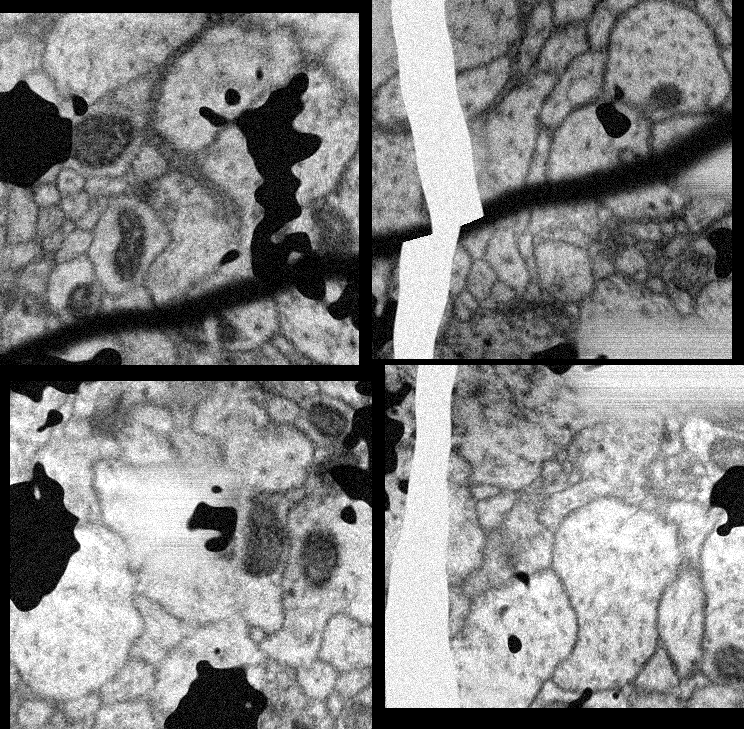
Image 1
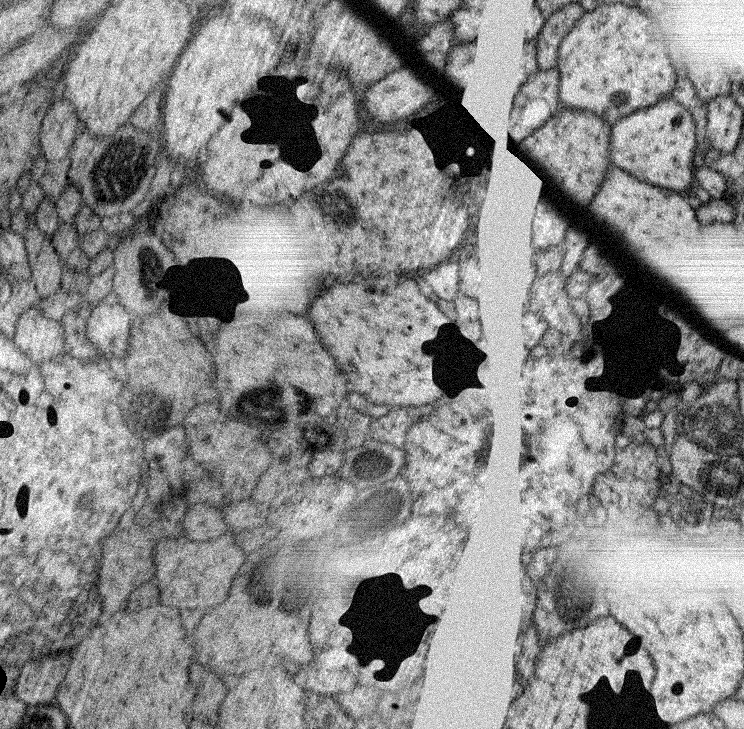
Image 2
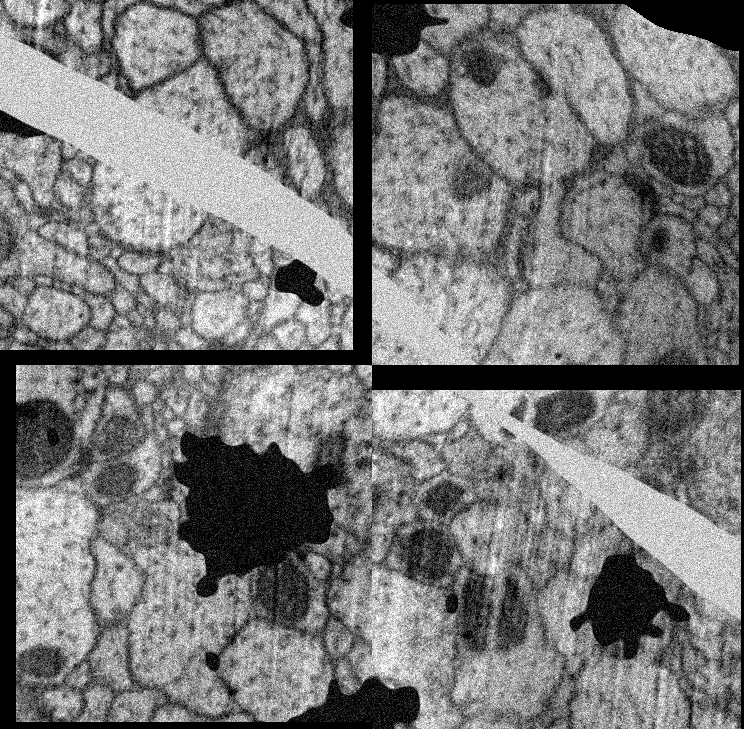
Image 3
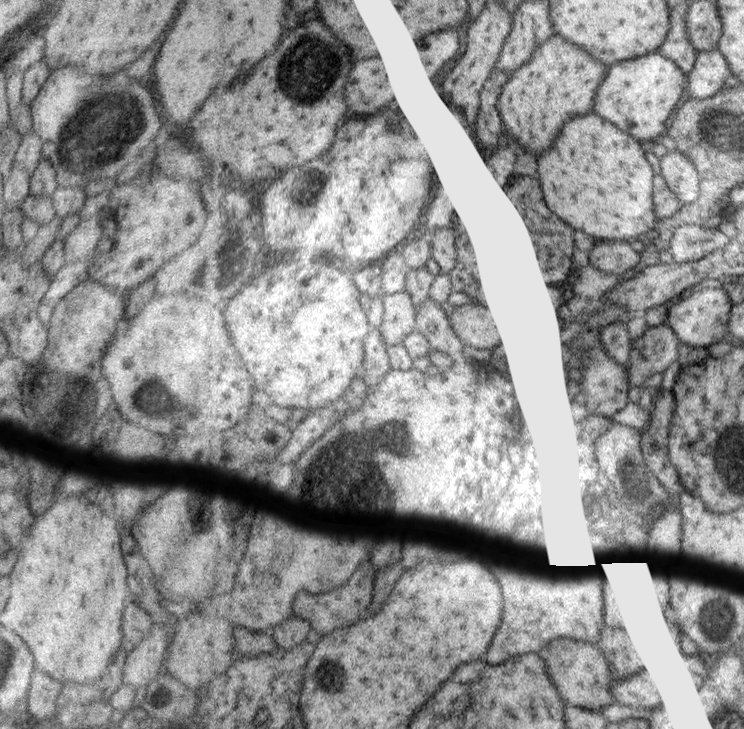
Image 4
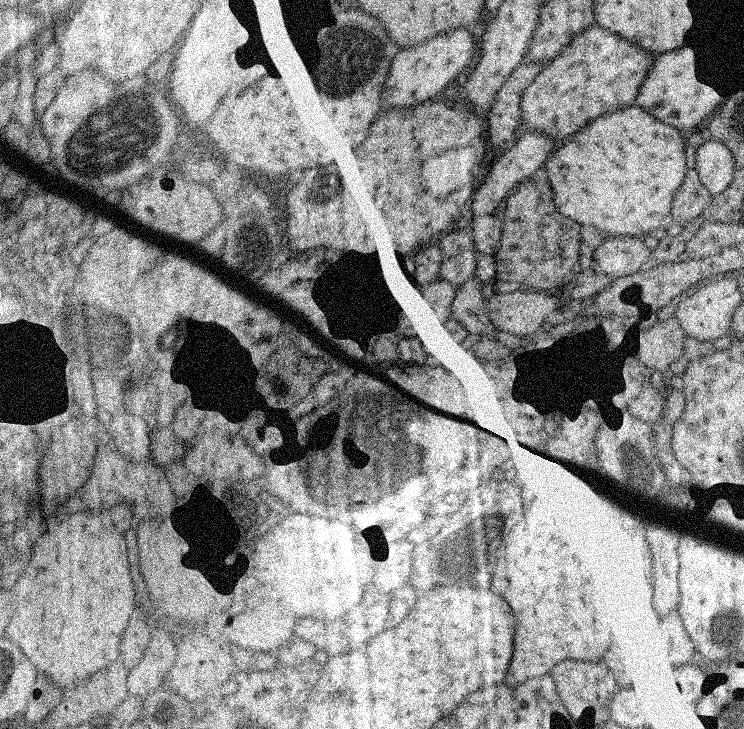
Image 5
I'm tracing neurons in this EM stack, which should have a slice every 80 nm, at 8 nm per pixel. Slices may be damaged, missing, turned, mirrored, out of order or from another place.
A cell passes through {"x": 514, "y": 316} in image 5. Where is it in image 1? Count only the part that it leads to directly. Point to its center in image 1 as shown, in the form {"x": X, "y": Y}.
{"x": 566, "y": 273}

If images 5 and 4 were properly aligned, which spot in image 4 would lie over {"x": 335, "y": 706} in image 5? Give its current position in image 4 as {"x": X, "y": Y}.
{"x": 324, "y": 682}

